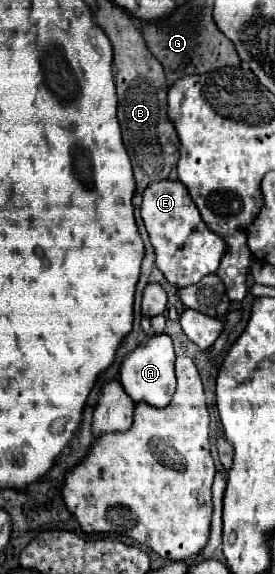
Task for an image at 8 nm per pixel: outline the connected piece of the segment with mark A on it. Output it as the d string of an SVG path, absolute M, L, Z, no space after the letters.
M154 334L146 340L140 348L134 348L128 352L120 366L120 382L126 390L126 394L134 402L148 402L156 408L168 406L172 400L174 388L176 388L176 376L174 376L174 346L168 334Z

